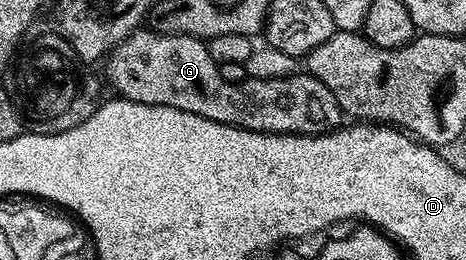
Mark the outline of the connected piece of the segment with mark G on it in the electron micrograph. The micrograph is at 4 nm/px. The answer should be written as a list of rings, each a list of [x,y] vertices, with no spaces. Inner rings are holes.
[[[137,30],[113,48],[106,57],[108,80],[117,97],[133,100],[150,106],[170,106],[174,110],[186,110],[198,114],[207,120],[233,124],[236,128],[245,128],[255,132],[288,132],[291,136],[320,136],[331,132],[342,124],[342,113],[338,98],[330,94],[326,82],[299,70],[292,76],[280,78],[252,78],[235,84],[226,82],[219,74],[217,62],[210,58],[207,43],[193,36],[182,34],[162,34],[151,30]]]

